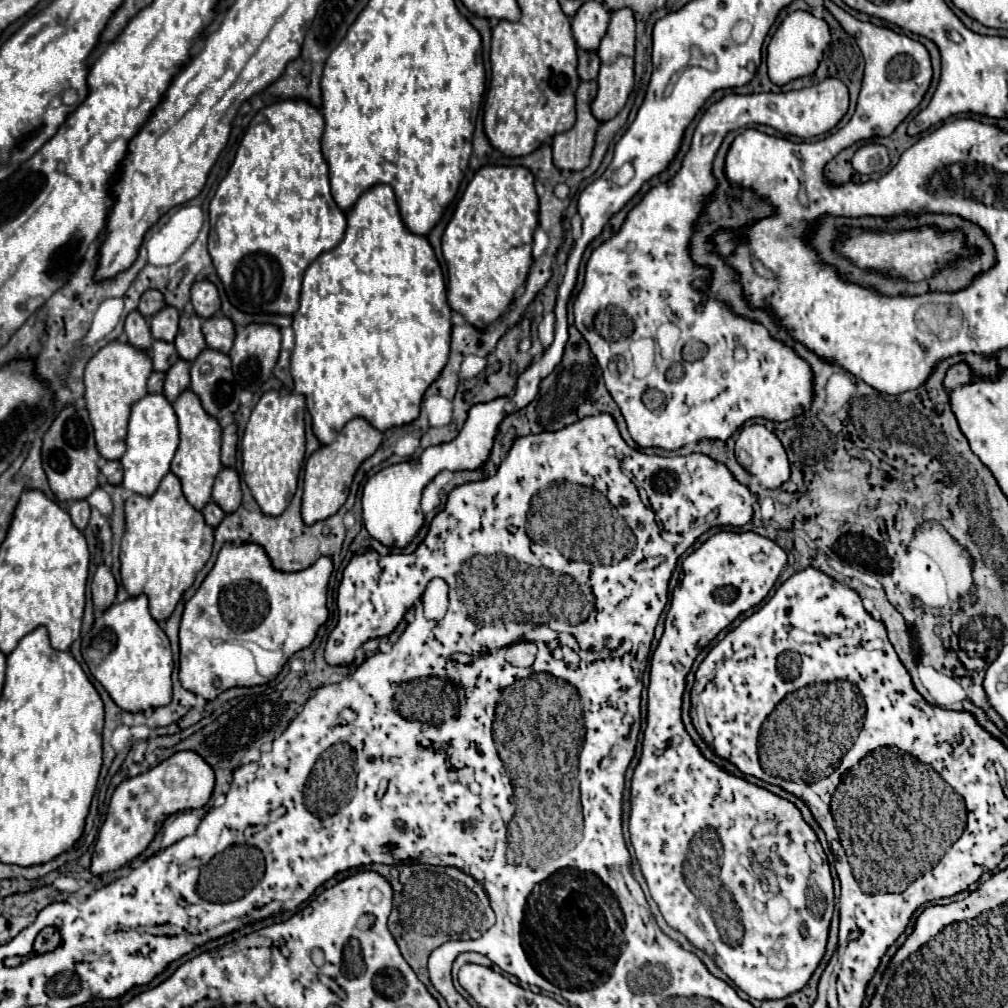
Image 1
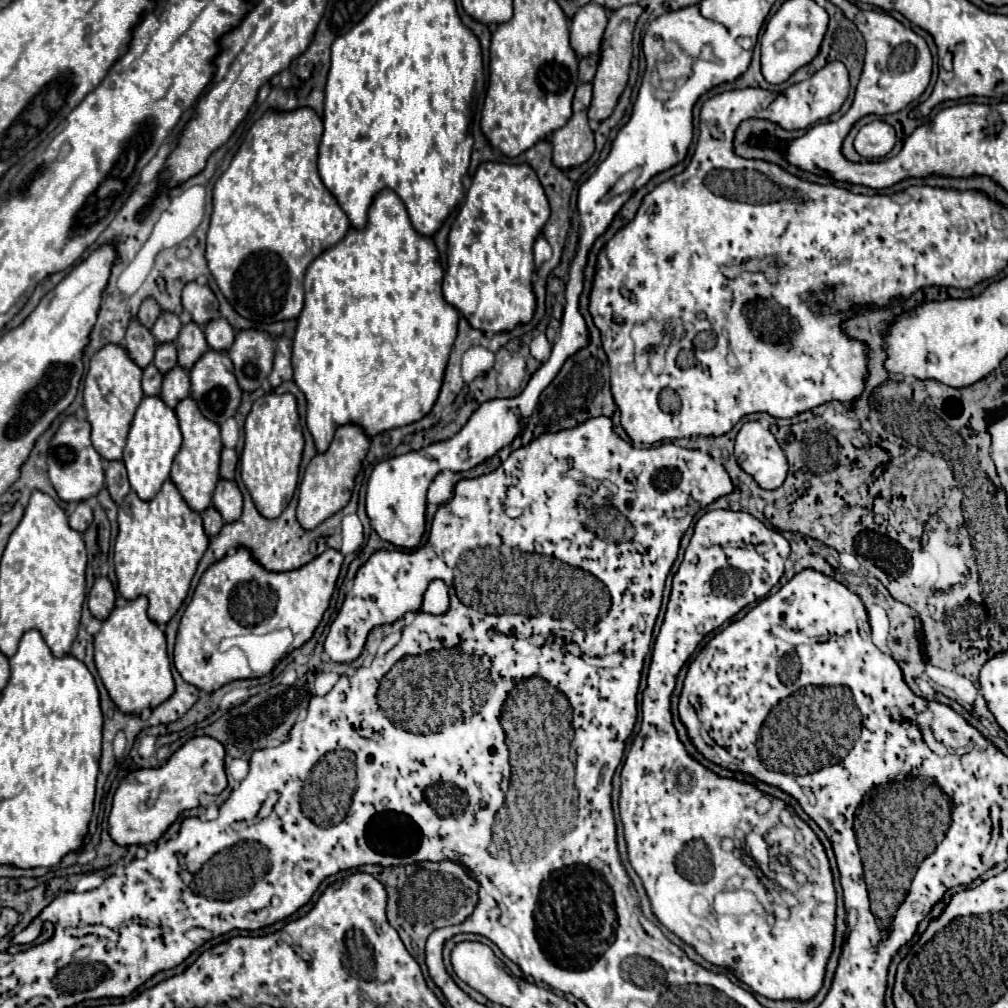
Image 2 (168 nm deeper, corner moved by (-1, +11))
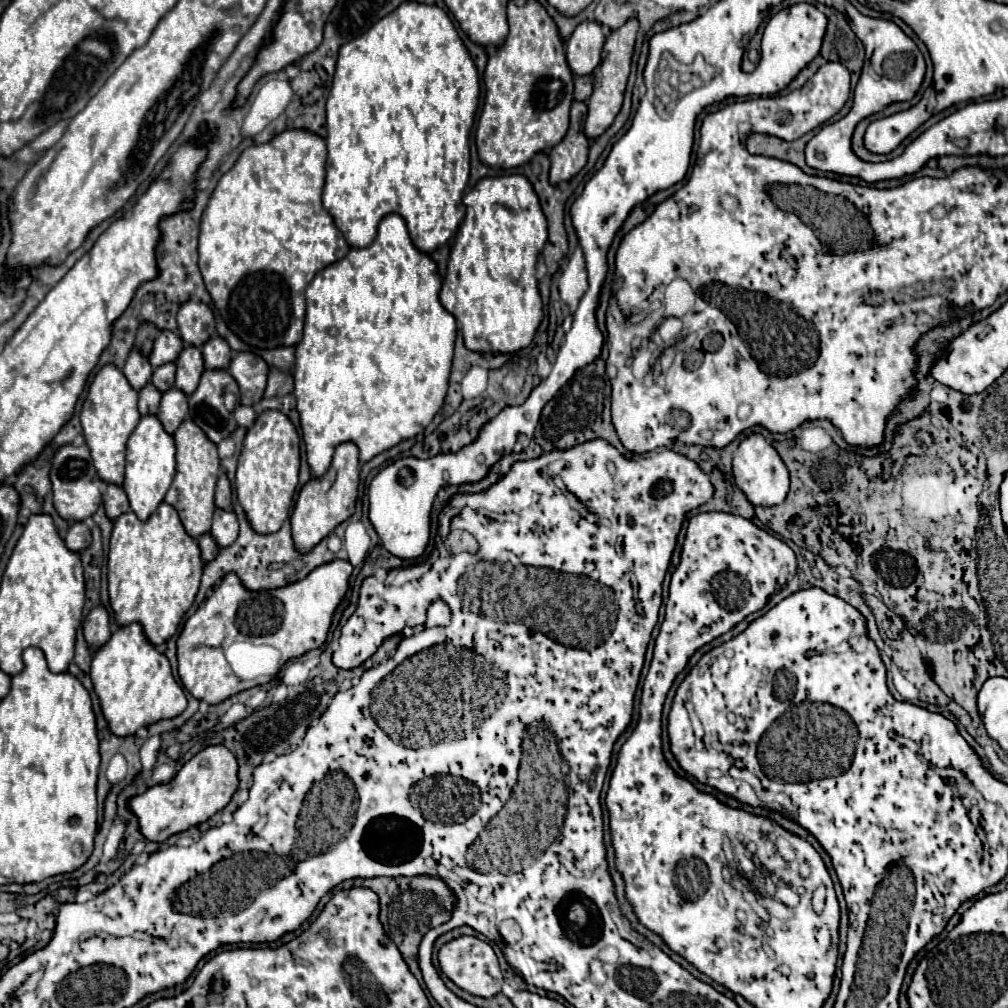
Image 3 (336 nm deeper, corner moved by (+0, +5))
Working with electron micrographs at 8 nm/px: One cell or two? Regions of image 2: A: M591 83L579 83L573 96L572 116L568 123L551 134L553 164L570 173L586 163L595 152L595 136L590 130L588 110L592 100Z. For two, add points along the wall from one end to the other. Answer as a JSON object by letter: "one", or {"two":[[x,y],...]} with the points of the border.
{"A":"one"}

